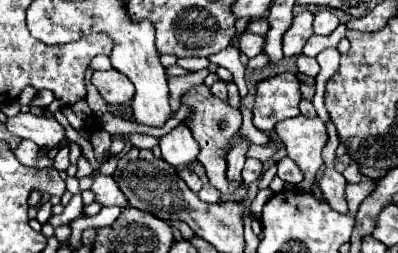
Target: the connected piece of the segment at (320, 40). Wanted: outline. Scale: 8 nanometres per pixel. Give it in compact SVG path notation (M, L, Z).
M341 23L331 35L313 35L313 37L307 41L303 53L309 55L309 57L317 57L319 51L323 51L323 49L327 49L327 47L337 47L337 43L345 37L346 31L347 27Z

